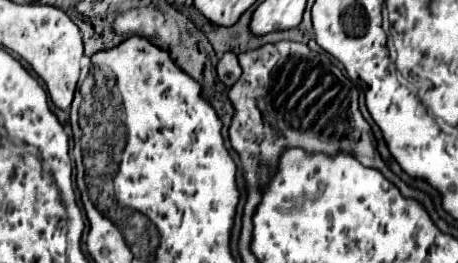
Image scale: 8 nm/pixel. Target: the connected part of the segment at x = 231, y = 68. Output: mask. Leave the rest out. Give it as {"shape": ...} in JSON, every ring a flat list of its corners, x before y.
{"shape":[[225,52,217,64,217,76,221,82,225,82,227,86,233,86,239,76,241,76,241,66,237,62,237,56,233,52]]}

